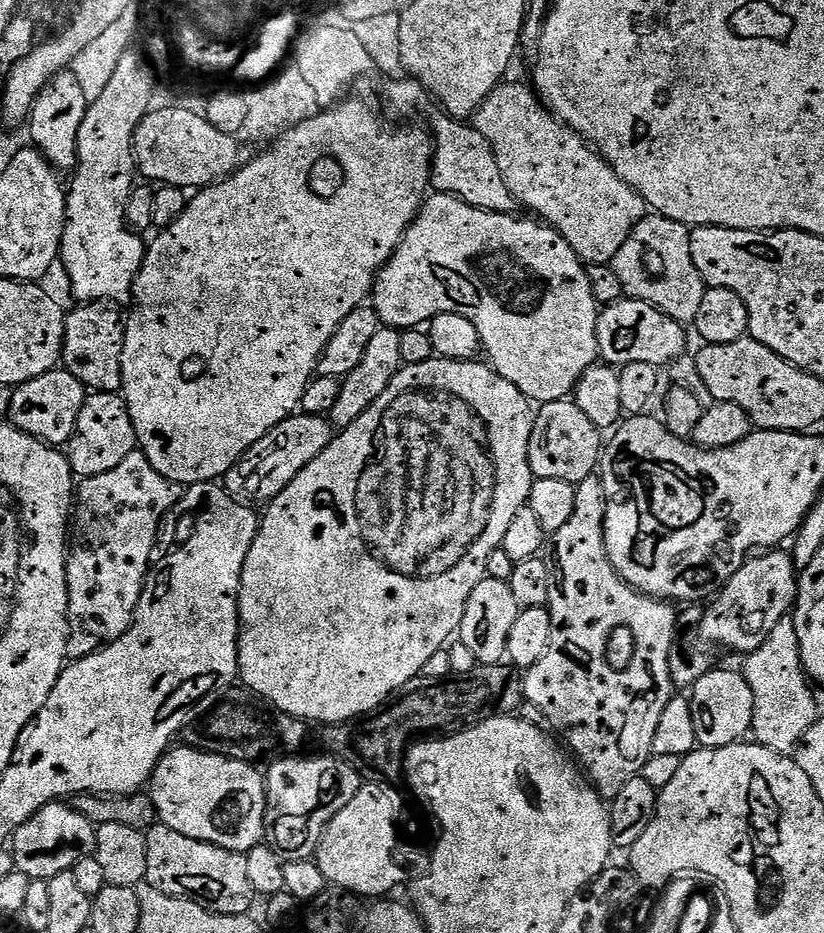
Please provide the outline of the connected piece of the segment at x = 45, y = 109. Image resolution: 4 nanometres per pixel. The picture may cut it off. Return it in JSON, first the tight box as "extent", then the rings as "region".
{"extent":[26,70,89,174],"region":[[[65,70],[40,91],[32,107],[32,115],[26,121],[26,127],[31,132],[31,143],[61,174],[71,173],[75,169],[78,130],[82,130],[89,103],[89,89],[82,87],[75,71]]]}

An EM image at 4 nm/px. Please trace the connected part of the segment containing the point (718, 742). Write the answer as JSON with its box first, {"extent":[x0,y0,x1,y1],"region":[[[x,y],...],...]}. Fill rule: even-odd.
{"extent":[690,667,755,748],"region":[[[713,667],[712,671],[698,678],[696,685],[690,689],[690,699],[694,714],[694,734],[699,747],[721,748],[739,744],[753,731],[755,700],[743,671],[731,672],[728,668]]]}

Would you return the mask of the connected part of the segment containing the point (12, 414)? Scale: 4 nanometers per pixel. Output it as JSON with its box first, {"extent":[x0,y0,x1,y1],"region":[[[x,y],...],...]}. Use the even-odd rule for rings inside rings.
{"extent":[8,370,86,446],"region":[[[53,370],[34,378],[30,382],[19,385],[13,391],[8,416],[11,424],[16,428],[21,428],[26,434],[44,441],[45,444],[64,446],[72,439],[74,430],[78,426],[78,414],[82,414],[85,399],[86,389],[82,381],[74,378],[74,374],[70,374],[67,370]]]}

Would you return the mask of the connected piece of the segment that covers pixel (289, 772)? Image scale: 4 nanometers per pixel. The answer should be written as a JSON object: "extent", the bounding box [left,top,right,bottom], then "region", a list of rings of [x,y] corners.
{"extent":[266,754,362,860],"region":[[[297,754],[277,758],[267,765],[266,771],[266,791],[268,794],[268,814],[266,817],[267,827],[270,829],[270,844],[280,853],[281,857],[288,860],[312,860],[316,855],[322,834],[326,826],[358,794],[362,777],[359,772],[355,772],[345,760],[338,760],[331,754],[324,756],[304,756]]]}

